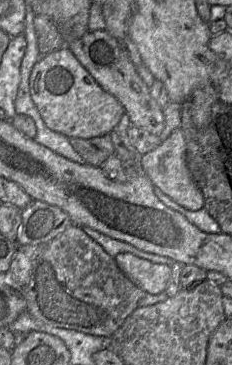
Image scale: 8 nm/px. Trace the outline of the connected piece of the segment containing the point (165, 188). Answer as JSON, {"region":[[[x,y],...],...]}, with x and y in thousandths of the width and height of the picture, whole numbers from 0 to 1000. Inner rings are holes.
{"region":[[[776,351],[754,353],[724,378],[659,411],[599,430],[599,449],[659,507],[784,567],[849,578],[879,564],[879,542],[841,504],[802,444],[802,389]]]}

